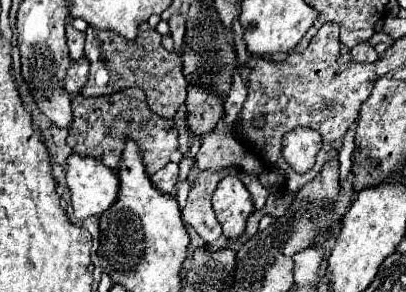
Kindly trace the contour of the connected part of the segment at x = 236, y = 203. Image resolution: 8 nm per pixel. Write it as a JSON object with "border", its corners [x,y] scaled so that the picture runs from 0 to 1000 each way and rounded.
{"border":[[[579,592],[539,627],[539,647],[525,668],[525,716],[559,818],[584,818],[603,798],[608,750],[628,709],[613,654]]]}

